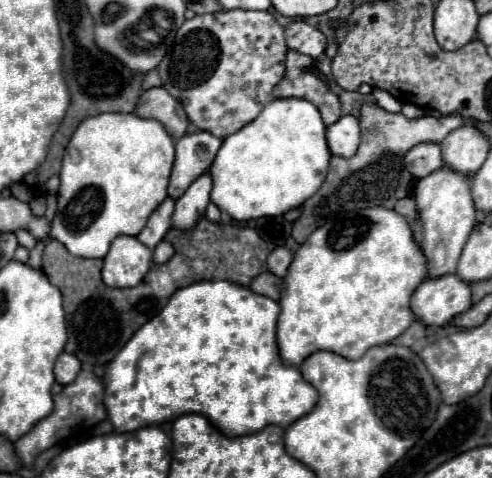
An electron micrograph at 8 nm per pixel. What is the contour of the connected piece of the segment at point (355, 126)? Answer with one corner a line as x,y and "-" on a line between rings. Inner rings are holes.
351,114
341,116
337,122
327,126
327,142
329,142
331,154
345,156
345,158
353,156
361,142
359,120

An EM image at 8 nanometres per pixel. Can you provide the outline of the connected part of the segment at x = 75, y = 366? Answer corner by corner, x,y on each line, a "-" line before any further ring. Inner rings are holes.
63,352
63,354
59,354
57,364
55,364
55,380
63,386
71,384
77,378
79,370
81,370
81,362
77,360
77,356

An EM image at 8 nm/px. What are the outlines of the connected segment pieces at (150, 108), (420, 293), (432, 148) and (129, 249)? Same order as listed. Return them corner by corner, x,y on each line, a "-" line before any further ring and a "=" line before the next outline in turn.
165,88
147,90
141,96
135,114
141,118
159,120
161,124
165,124
167,132
173,138
181,138
189,126
189,120
187,120
187,114
185,114
181,102
177,102
=
445,274
439,278
427,278
413,294
411,298
411,310
413,314
427,326
431,324
445,324
449,322
455,314
461,314
471,308
471,286
469,282
463,282
457,274
=
421,142
419,146
413,146
405,154
405,168
415,176
415,178
425,178
433,170
443,166
441,160
441,148
439,144
433,142
=
119,236
113,240
103,264
103,282
113,288
137,286
151,268
153,252
135,236

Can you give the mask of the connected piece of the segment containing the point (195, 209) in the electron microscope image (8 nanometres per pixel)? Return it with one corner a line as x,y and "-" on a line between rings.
209,170
201,174
187,192
175,202
175,214
173,214
173,226
179,230
187,230
195,226
195,222
205,214
205,208
209,204
209,194
213,188
213,180

